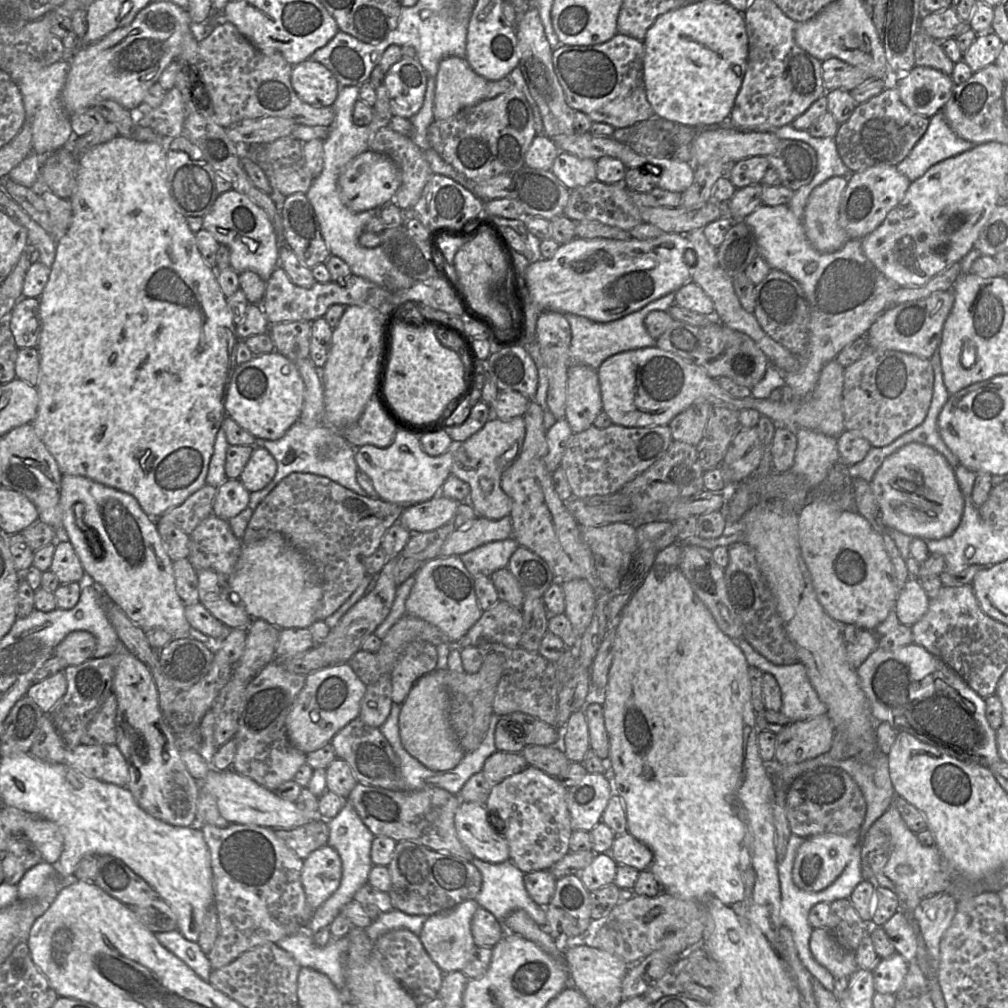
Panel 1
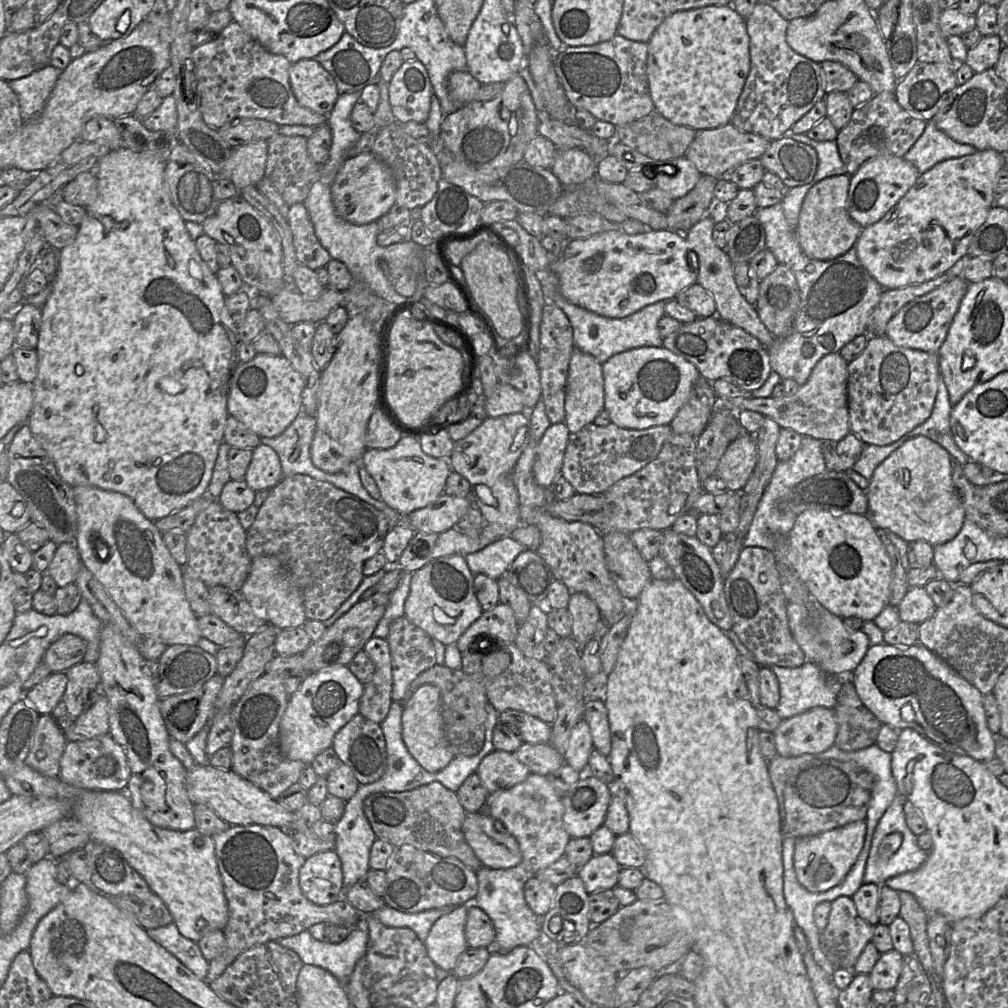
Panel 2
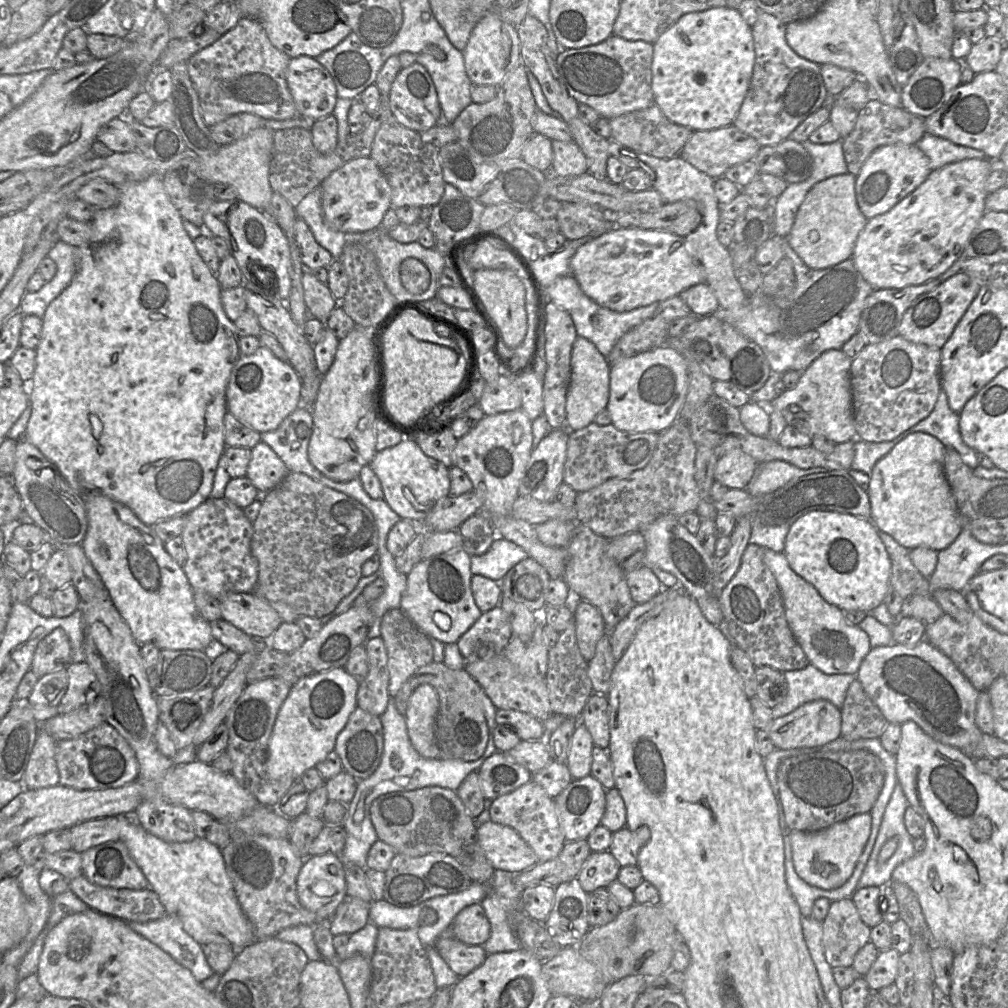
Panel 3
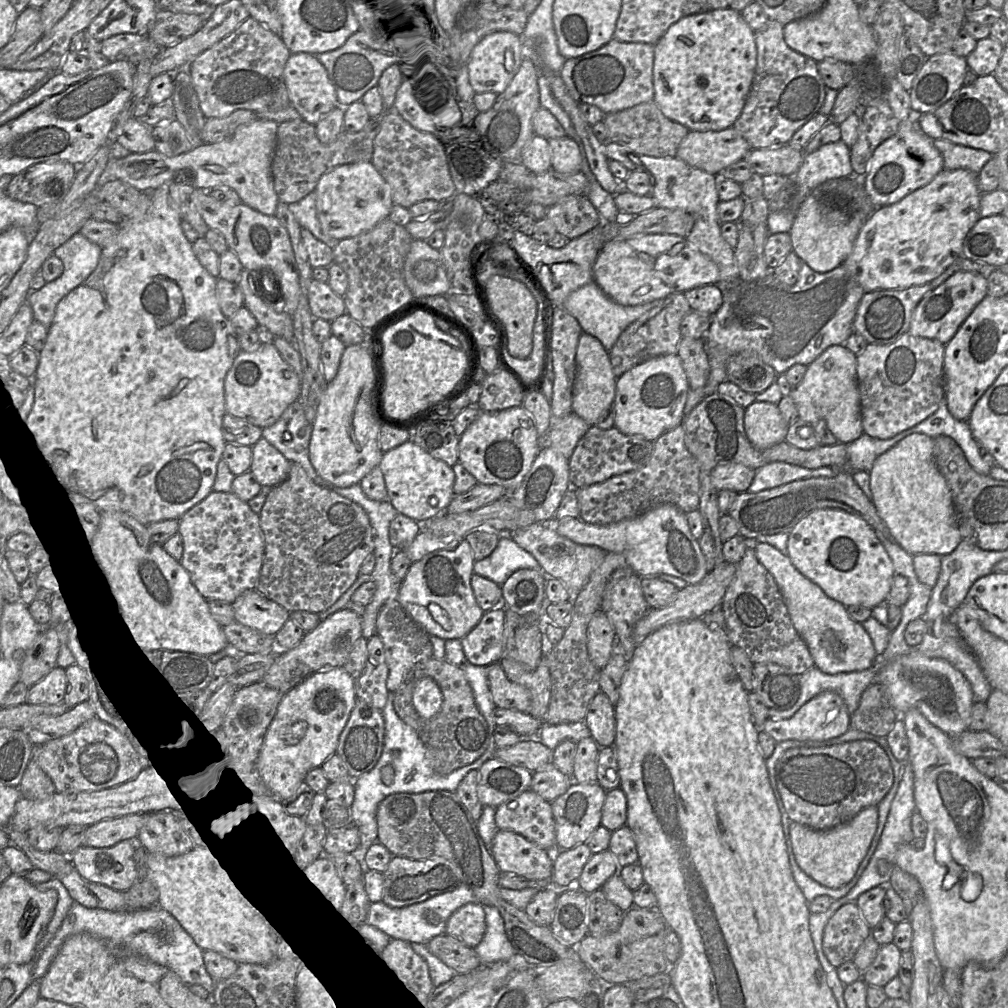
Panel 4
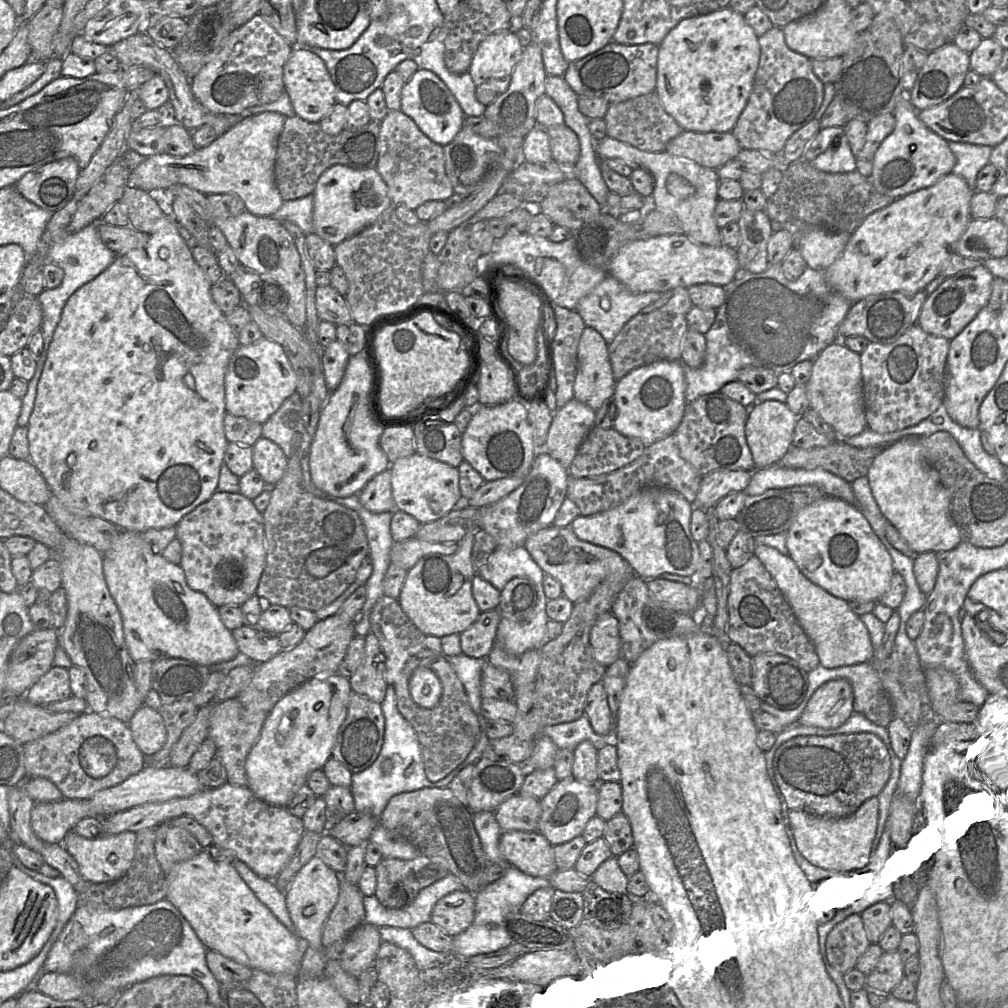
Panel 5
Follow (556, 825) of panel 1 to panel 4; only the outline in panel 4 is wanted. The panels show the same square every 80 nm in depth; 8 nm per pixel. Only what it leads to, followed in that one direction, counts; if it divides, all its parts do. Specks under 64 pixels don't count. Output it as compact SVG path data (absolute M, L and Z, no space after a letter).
M531 789L496 807L495 823L499 830L516 832L542 849L556 849L551 802Z

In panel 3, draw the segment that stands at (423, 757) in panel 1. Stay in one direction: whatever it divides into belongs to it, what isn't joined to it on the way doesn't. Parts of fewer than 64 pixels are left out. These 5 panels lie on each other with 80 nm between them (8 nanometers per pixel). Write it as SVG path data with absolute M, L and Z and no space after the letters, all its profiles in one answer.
M421 684L411 694L404 715L411 744L426 759L440 758L435 738L438 702L435 688L429 684Z

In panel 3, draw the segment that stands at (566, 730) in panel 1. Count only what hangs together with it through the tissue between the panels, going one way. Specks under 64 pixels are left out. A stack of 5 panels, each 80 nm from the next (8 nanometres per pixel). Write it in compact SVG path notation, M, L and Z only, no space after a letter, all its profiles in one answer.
M579 722L573 732L566 760L573 779L581 779L591 775L594 746L589 731Z

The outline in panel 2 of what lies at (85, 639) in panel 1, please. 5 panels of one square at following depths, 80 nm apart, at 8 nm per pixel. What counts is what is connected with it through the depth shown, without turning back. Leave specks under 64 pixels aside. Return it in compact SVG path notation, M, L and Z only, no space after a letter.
M64 634L45 651L42 663L51 672L65 672L84 659L86 642L73 634Z

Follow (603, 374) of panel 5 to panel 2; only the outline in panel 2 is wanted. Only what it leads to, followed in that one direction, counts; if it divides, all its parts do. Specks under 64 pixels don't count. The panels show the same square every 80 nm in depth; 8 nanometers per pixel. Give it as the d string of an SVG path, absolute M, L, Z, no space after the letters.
M574 348L568 367L565 395L565 424L570 433L593 423L604 410L604 378L597 359Z

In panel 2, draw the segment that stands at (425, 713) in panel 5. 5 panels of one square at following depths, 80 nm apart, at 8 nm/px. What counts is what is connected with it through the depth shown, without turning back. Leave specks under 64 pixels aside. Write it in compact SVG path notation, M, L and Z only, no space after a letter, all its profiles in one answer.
M436 664L421 672L411 682L403 701L399 701L402 704L402 709L404 702L407 702L412 693L424 684L431 684L439 689L443 730L455 756L472 757L477 755L484 746L486 734L488 699L485 687L461 669L451 669L445 665Z

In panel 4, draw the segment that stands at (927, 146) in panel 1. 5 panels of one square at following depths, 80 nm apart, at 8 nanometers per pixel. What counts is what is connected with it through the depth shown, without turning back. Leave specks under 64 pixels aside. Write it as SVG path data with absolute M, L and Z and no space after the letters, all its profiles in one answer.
M934 139L933 143L942 155L945 170L967 169L978 175L993 156L986 150L959 145L945 139Z

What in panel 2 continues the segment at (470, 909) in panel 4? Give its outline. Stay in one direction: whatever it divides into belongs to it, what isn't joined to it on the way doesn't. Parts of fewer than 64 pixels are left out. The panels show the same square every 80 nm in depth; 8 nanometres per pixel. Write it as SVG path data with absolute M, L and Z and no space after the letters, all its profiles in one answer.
M473 902L469 904L464 933L469 948L493 947L494 925L489 916Z

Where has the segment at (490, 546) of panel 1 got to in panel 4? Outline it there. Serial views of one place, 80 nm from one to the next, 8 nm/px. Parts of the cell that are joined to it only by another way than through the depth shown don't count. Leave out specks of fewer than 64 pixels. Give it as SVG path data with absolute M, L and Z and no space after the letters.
M502 534L493 552L474 562L473 573L501 586L512 573L523 568L542 571L530 553L516 544L509 534Z

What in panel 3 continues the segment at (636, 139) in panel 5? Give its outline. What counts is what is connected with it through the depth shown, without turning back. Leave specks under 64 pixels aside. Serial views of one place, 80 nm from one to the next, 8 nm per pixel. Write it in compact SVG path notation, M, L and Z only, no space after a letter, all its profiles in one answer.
M655 103L648 108L624 113L609 119L609 123L613 141L635 152L663 159L680 156L683 147L694 132L688 127L671 122Z

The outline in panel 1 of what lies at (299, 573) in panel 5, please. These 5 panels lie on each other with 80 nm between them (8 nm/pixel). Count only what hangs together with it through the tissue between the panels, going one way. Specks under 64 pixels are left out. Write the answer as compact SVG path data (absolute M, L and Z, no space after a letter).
M295 472L285 477L254 510L241 541L249 545L278 532L302 552L314 566L322 589L315 619L324 621L367 575L366 558L380 548L384 534L398 522L404 508L382 499L361 496L323 476Z

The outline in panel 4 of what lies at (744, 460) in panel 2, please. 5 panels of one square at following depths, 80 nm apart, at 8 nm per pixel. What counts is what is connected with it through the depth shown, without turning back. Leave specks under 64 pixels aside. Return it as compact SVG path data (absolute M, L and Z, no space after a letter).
M738 463L719 464L711 471L711 483L714 489L731 490L737 493L747 491L755 471Z

